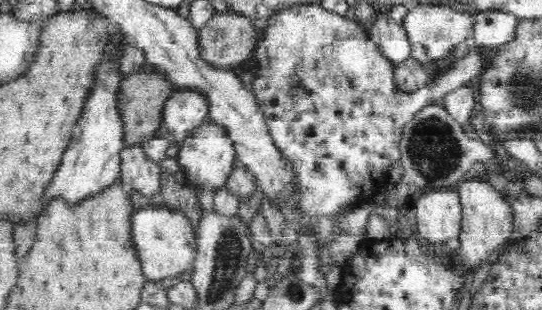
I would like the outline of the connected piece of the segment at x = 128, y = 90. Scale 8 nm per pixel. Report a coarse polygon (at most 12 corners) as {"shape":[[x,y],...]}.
{"shape":[[145,65],[116,88],[123,146],[156,137],[171,84]]}

